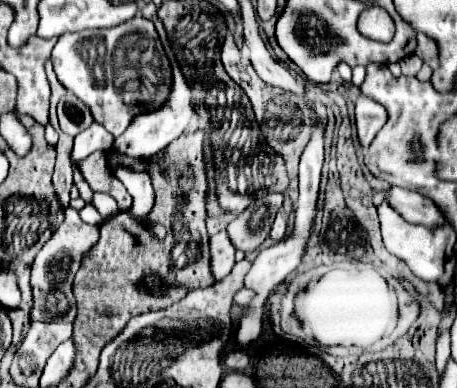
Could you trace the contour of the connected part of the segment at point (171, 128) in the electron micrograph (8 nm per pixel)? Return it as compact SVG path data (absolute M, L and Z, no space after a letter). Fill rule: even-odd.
M174 66L174 88L172 88L168 102L162 104L154 112L146 112L146 114L136 116L132 120L132 124L128 126L128 130L116 138L116 150L126 156L132 156L132 158L150 158L156 152L160 152L162 148L166 148L172 140L176 140L188 128L192 116L194 116L192 88L190 88L186 76L182 74L182 68Z

